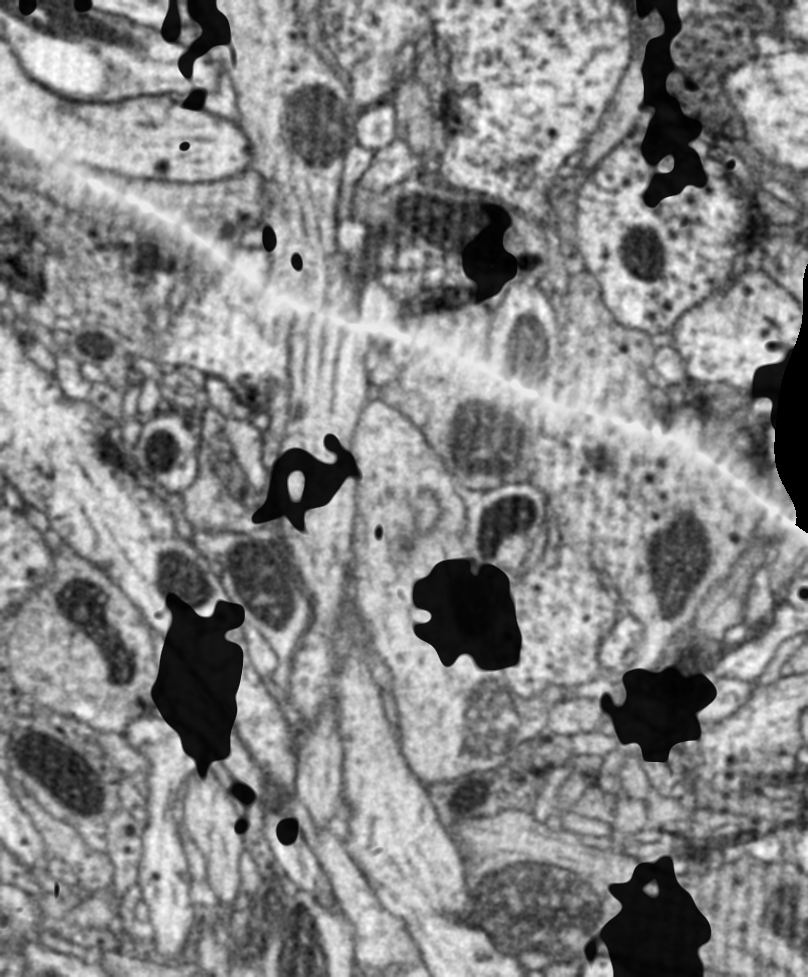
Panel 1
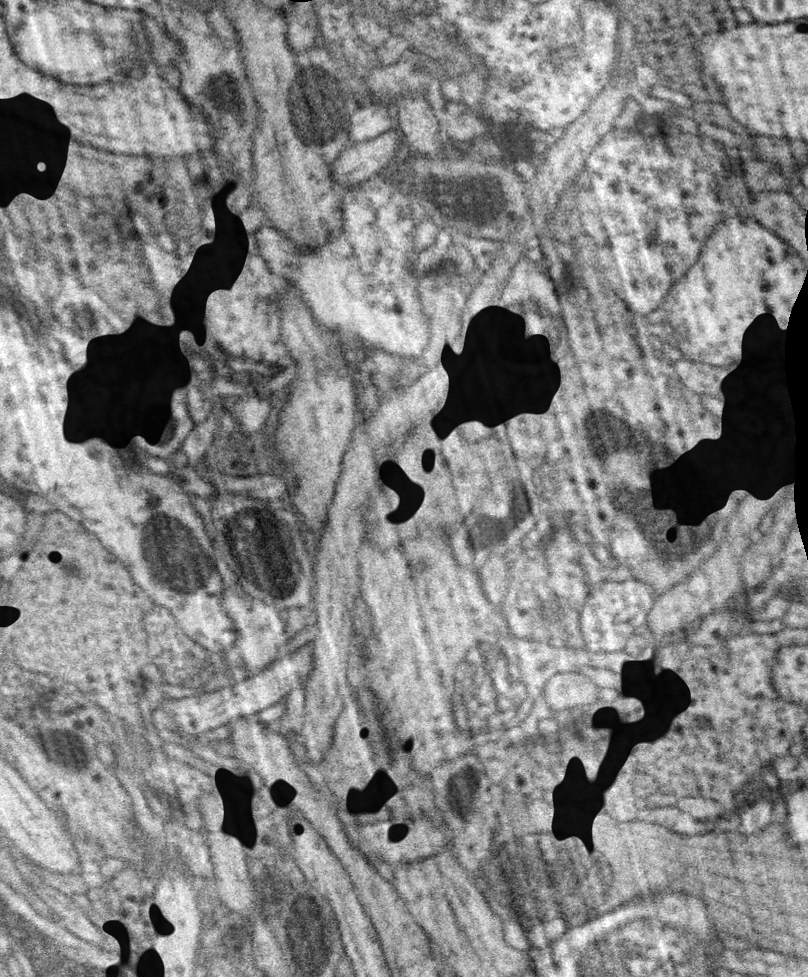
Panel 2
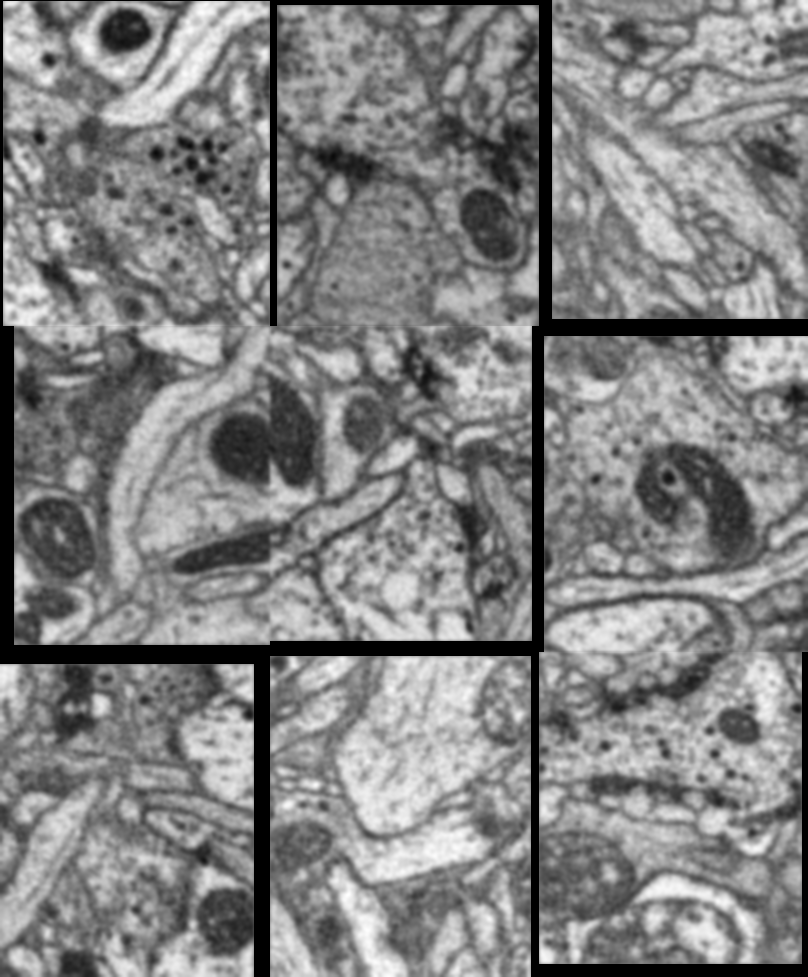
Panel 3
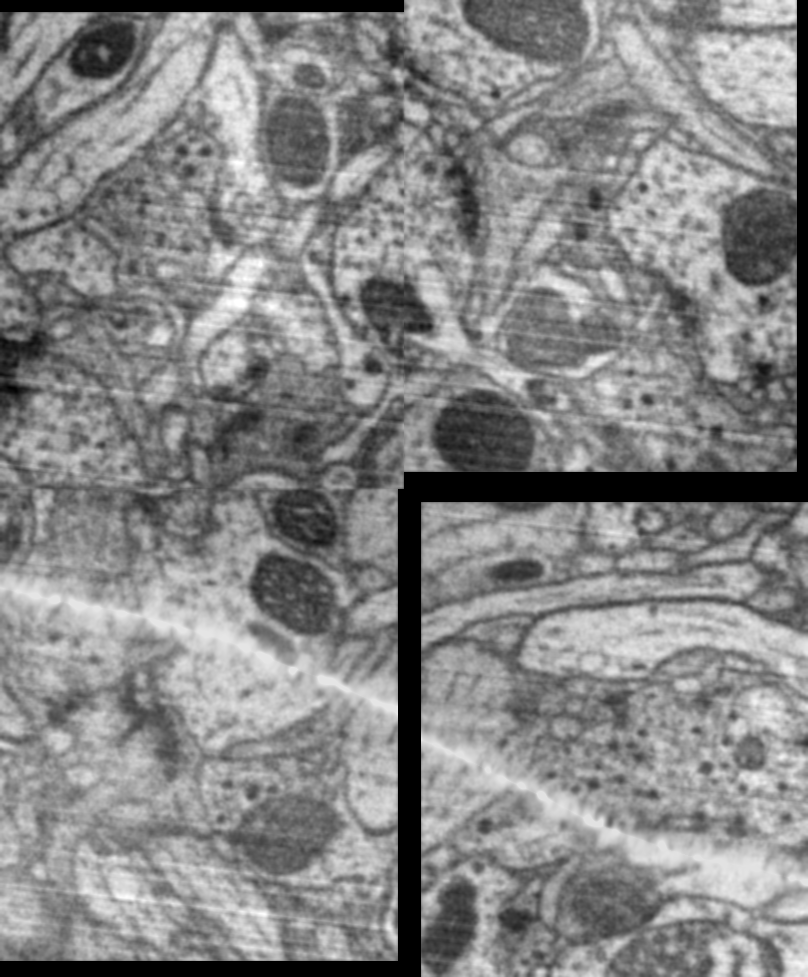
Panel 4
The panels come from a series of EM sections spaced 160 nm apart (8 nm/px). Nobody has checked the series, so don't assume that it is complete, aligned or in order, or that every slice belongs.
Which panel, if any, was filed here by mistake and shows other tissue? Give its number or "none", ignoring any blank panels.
none

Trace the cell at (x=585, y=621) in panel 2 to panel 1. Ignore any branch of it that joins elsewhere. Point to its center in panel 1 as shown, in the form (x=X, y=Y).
(x=627, y=635)

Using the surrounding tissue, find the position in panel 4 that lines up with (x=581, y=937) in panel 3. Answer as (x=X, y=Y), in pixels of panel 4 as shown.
(x=611, y=966)

